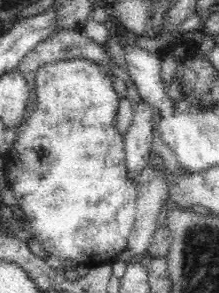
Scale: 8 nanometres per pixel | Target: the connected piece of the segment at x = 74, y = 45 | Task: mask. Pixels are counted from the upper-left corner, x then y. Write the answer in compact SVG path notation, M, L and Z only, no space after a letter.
M83 28L60 31L57 34L50 34L40 44L31 49L25 57L22 58L18 69L24 74L24 79L28 81L31 89L30 95L26 103L26 109L23 110L22 119L26 118L33 107L33 77L35 70L40 65L50 64L62 60L86 59L100 61L104 64L105 71L110 72L110 66L114 64L114 60L104 47L96 44Z

